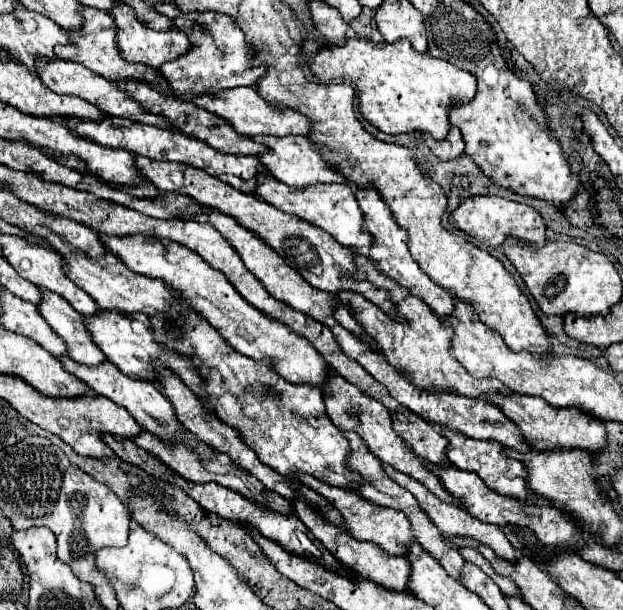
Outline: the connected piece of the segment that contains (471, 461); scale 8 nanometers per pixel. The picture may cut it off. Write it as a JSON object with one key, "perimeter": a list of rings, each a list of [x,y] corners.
{"perimeter":[[[442,429],[440,433],[442,433],[442,437],[448,439],[446,457],[458,469],[474,471],[476,475],[482,477],[482,481],[486,481],[486,485],[490,489],[494,489],[500,495],[508,495],[508,497],[516,497],[516,499],[526,499],[528,497],[530,489],[526,485],[526,469],[524,469],[524,465],[520,461],[504,455],[504,447],[498,445],[498,441],[478,441],[478,439],[464,437],[464,433],[452,433],[450,429]]]}

